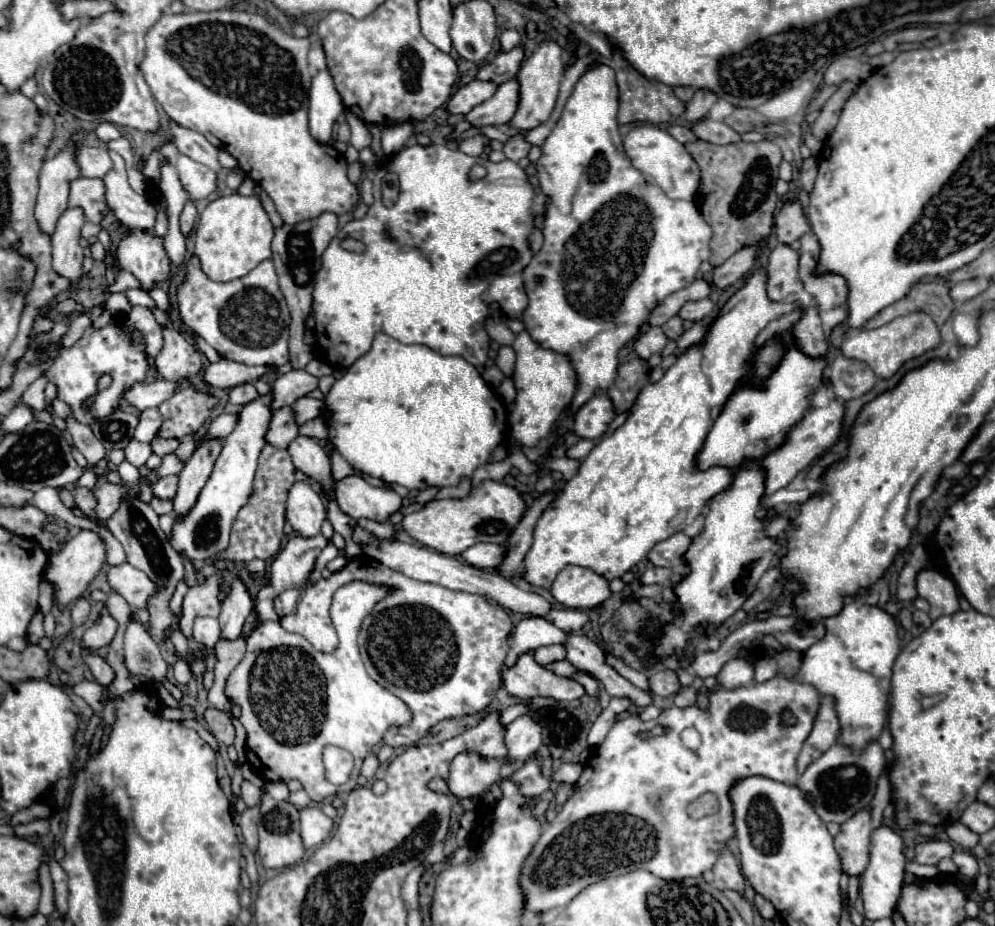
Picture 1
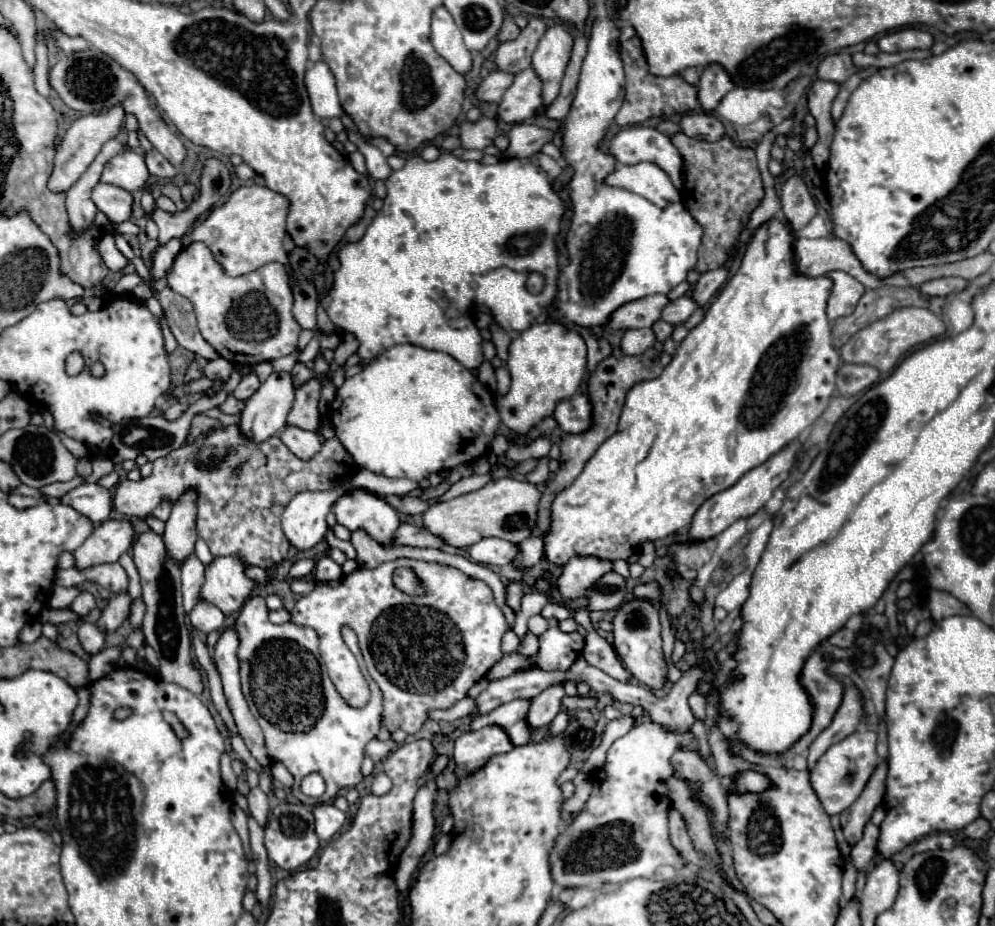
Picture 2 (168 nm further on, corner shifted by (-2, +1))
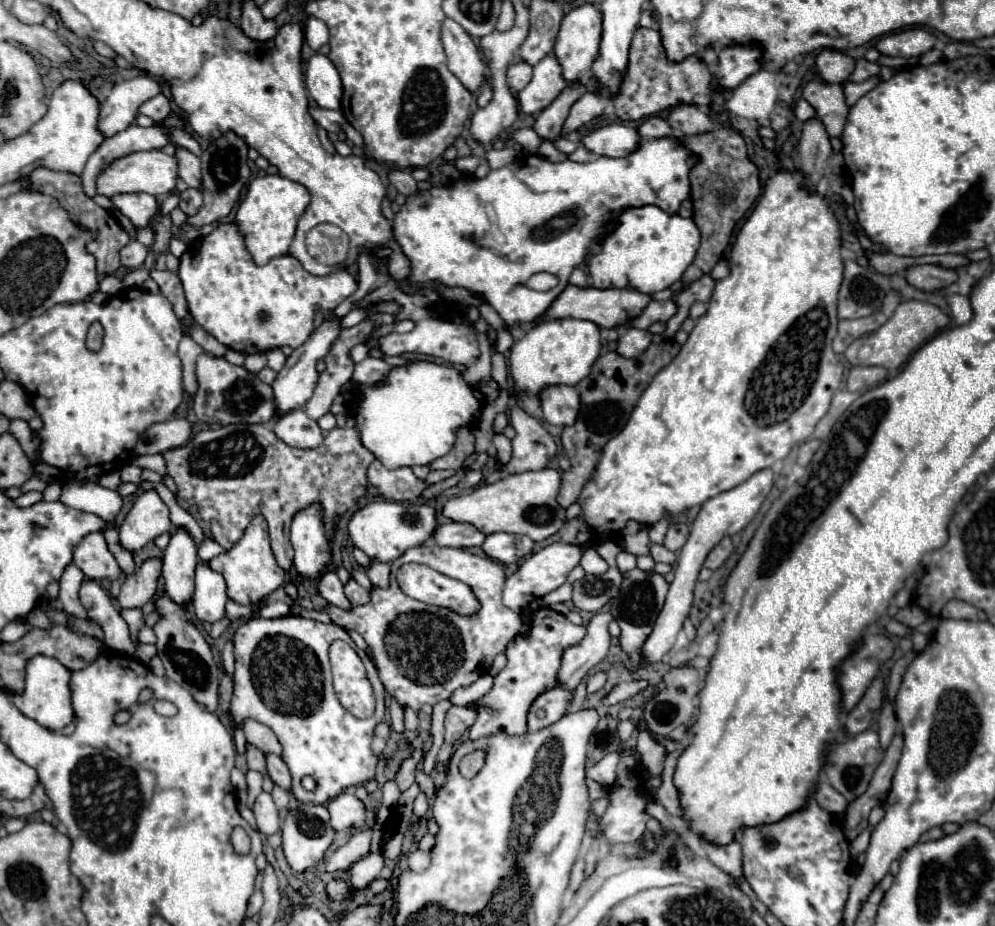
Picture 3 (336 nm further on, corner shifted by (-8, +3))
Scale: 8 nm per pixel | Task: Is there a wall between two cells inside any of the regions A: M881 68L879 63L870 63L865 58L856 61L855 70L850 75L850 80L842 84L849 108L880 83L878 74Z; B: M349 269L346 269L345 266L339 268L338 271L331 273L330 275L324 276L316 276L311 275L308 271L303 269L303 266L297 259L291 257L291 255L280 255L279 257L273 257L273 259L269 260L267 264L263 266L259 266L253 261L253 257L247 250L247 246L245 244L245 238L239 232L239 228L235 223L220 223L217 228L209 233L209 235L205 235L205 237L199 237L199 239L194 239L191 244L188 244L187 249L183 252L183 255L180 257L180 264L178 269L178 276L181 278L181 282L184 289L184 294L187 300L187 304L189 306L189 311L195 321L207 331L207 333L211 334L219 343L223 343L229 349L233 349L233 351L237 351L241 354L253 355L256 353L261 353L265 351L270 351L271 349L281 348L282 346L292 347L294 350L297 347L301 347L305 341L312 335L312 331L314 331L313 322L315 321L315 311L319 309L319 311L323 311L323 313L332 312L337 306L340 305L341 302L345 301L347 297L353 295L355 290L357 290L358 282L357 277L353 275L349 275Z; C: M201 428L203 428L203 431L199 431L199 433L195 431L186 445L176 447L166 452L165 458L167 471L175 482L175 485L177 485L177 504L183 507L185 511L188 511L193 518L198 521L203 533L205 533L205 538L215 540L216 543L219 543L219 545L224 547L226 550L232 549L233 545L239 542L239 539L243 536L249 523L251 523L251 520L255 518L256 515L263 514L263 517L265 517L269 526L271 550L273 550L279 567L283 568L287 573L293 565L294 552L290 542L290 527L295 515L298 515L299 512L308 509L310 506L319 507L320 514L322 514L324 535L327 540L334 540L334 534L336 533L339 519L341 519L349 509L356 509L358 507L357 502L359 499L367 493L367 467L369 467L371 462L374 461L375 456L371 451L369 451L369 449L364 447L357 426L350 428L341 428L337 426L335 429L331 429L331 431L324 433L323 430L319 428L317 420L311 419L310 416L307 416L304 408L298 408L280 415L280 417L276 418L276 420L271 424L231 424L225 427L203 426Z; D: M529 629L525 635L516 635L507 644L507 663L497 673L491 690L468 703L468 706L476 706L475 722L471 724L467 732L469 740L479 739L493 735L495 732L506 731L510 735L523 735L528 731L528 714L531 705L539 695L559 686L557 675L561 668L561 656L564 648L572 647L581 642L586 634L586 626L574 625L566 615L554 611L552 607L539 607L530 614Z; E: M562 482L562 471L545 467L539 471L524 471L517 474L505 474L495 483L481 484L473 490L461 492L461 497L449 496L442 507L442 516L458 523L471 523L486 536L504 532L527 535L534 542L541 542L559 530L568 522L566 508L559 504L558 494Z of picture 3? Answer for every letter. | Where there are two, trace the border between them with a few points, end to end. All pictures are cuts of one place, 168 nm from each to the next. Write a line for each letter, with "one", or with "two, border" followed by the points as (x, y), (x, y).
A: two, border (877, 76), (874, 75), (861, 81), (849, 80)
B: one
C: two, border (271, 424), (272, 431), (279, 438), (286, 444), (299, 448), (317, 446), (325, 433)
D: one
E: one

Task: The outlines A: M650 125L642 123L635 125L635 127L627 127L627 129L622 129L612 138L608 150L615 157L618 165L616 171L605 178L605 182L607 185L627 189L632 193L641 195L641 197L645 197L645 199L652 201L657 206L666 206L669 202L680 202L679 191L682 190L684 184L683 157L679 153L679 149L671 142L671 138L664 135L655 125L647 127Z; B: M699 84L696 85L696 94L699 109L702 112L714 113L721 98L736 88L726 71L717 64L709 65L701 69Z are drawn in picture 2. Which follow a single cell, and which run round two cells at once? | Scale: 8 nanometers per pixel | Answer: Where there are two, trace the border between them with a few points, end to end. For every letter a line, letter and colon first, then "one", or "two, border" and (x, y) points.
A: two, border (618, 165), (629, 165), (644, 161), (652, 162), (679, 190)
B: one

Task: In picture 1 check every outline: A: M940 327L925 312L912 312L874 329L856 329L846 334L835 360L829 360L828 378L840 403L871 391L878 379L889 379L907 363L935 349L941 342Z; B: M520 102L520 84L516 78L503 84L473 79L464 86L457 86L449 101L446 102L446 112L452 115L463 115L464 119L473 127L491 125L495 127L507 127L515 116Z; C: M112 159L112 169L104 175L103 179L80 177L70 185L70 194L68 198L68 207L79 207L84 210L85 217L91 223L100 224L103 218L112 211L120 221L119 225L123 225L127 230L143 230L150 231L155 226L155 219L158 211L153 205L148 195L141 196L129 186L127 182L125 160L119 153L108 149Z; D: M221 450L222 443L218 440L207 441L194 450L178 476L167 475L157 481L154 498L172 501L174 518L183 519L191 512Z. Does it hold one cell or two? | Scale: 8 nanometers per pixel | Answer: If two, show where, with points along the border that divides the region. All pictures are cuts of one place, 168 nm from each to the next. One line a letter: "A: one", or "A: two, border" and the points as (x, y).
A: two, border (838, 353), (852, 359), (864, 361), (878, 378)
B: two, border (498, 85), (490, 97), (475, 105), (464, 117)
C: two, border (102, 179), (107, 207), (110, 210)
D: two, border (178, 476), (177, 487), (172, 501)

